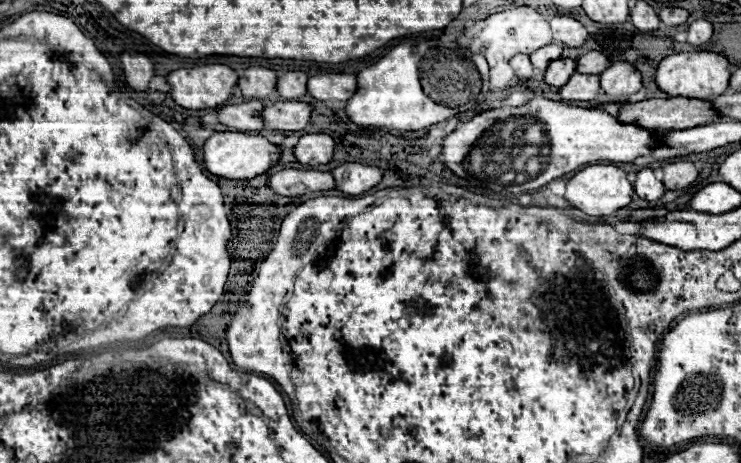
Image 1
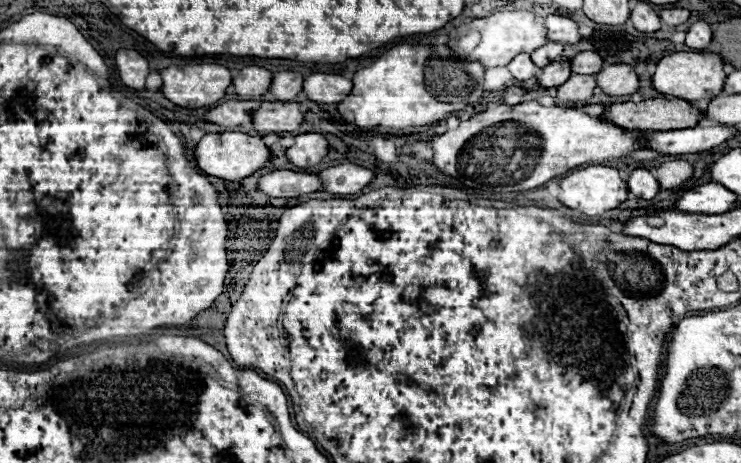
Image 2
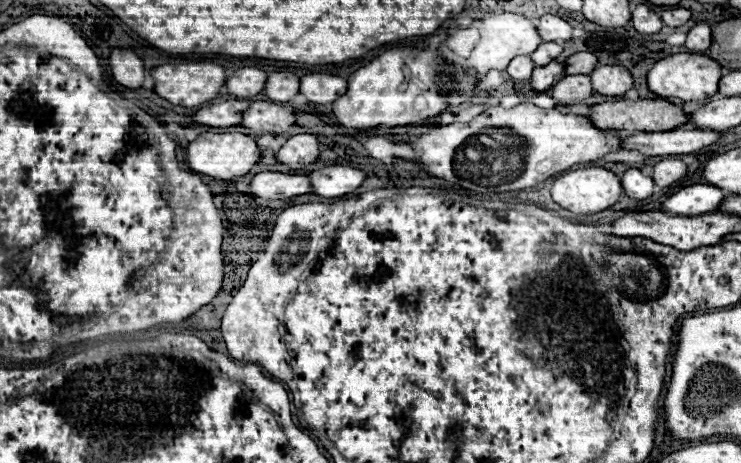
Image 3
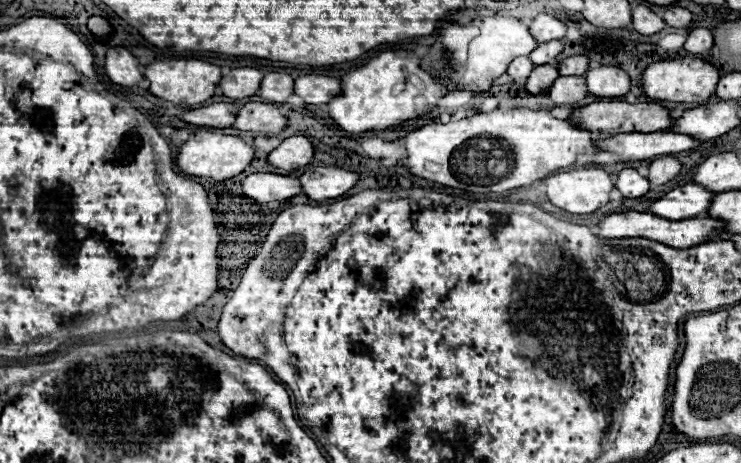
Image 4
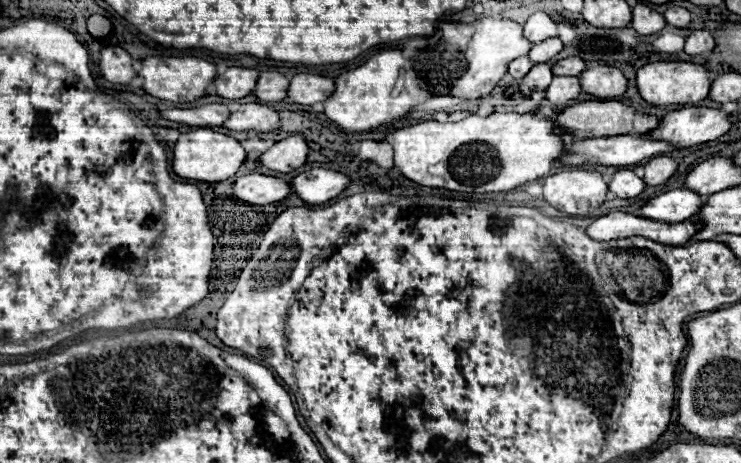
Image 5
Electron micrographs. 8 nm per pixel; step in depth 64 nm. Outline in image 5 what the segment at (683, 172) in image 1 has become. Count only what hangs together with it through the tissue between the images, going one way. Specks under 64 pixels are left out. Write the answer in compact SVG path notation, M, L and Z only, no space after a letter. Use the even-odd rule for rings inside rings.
M656 156L656 158L652 158L644 166L644 170L646 170L644 182L650 184L650 186L662 184L662 182L666 182L676 172L676 168L678 168L678 164L672 158L668 158L668 156Z

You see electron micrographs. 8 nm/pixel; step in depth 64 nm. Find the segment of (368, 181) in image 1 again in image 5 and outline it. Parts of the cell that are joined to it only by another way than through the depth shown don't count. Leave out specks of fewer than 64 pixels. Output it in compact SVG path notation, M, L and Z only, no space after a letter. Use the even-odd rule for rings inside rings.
M312 168L292 180L294 192L308 204L324 204L350 186L350 178L336 170Z

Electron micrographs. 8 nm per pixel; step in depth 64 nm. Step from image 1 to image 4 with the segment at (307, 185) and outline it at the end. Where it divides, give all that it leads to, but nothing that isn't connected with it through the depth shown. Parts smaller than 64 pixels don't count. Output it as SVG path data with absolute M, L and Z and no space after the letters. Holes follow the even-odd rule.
M256 172L242 180L242 194L254 198L258 204L264 202L282 202L292 196L302 194L300 180L294 176L280 176L270 172Z

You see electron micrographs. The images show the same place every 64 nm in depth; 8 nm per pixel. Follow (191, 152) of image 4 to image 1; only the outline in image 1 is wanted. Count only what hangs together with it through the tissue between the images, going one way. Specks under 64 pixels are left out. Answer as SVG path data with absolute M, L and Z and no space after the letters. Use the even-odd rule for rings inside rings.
M218 132L204 144L204 164L208 172L232 180L252 180L274 168L280 156L280 146L268 142L264 136L250 136L244 132Z

